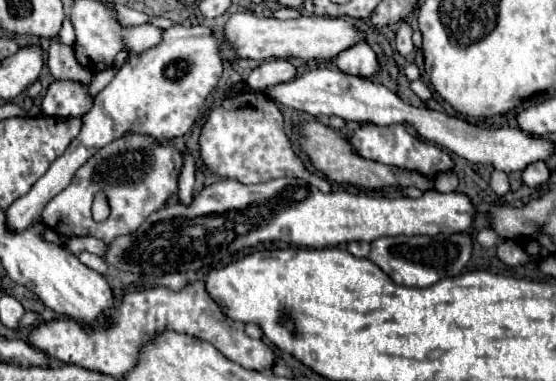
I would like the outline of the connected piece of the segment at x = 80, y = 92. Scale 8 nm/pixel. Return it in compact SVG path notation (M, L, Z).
M55 81L49 85L43 97L43 113L51 117L81 117L93 105L93 97L87 93L87 85L77 81Z

